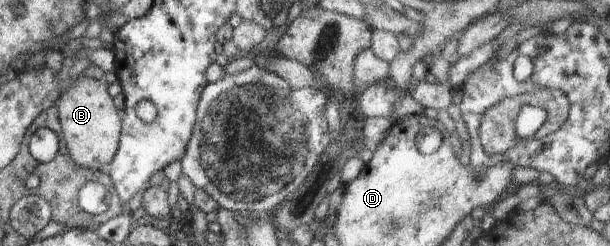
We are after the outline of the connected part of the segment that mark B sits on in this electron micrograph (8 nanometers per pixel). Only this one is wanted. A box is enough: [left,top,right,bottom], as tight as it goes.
[58,77,121,170]

